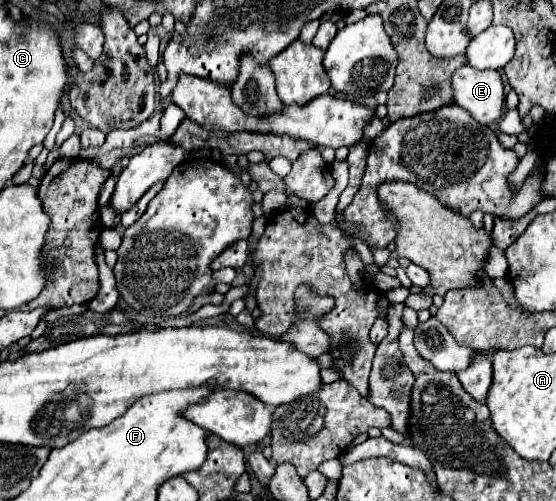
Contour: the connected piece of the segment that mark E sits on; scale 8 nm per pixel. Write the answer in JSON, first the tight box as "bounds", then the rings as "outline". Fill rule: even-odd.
{"bounds":[452,65,504,125],"outline":[[[470,65],[458,69],[452,77],[454,103],[468,109],[472,117],[490,125],[504,113],[504,83],[498,71],[480,71]]]}

